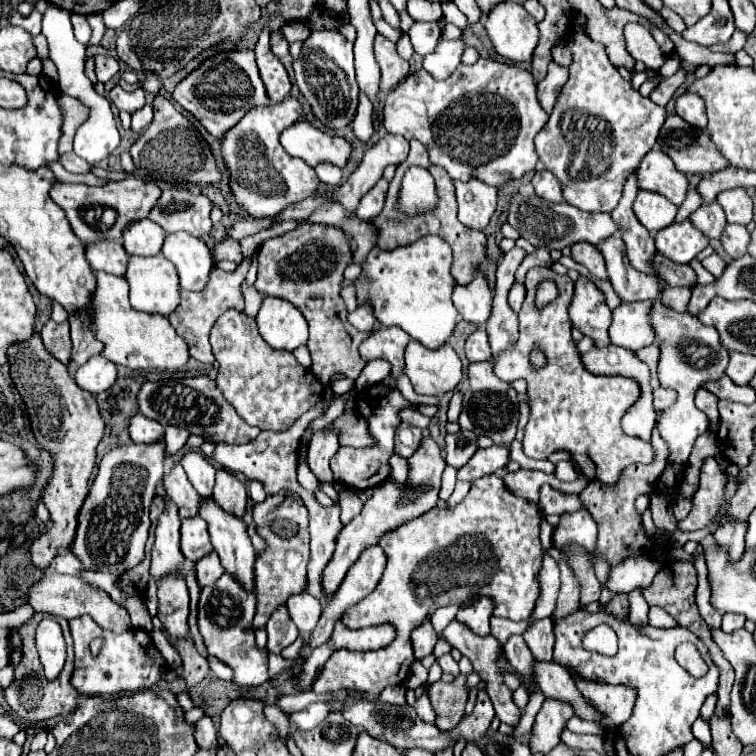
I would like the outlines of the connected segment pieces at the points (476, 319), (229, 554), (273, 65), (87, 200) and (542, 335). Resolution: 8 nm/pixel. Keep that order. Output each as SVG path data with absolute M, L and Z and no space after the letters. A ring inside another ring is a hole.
M481 273L469 285L457 285L453 291L453 303L461 317L479 327L483 327L491 317L491 299L493 293L487 285L487 277Z
M203 499L201 507L199 507L199 517L207 521L209 525L209 535L211 535L211 543L213 549L219 553L221 563L225 567L225 571L233 573L249 591L255 591L253 585L253 563L255 563L255 549L251 545L251 539L247 535L247 525L241 519L235 519L235 515L227 515L227 511L223 511L213 499Z
M265 29L261 33L257 47L255 47L255 55L257 55L257 67L259 67L259 73L261 73L261 79L265 83L269 99L273 103L281 103L291 91L291 81L289 81L287 69L271 51L269 29Z
M129 175L125 181L99 185L99 187L83 185L83 183L55 181L55 187L51 187L49 195L65 211L73 233L83 243L93 243L93 241L101 241L101 239L113 239L113 241L121 239L121 231L129 223L139 221L149 215L149 211L153 209L153 205L157 203L157 199L161 195L161 189L155 181L145 181L145 179L137 179L137 177ZM105 211L113 211L115 221L111 221L111 223L103 221L101 217Z
M533 267L527 273L525 287L527 297L519 311L519 341L515 349L503 351L495 361L495 375L499 379L507 383L525 379L529 385L527 397L531 413L524 429L523 451L528 457L544 460L553 451L565 449L589 481L597 479L599 472L607 475L609 472L608 485L613 485L627 465L653 461L651 443L627 437L621 429L621 417L637 401L639 385L633 379L599 377L585 369L577 343L571 337L567 305L573 299L573 281L567 275L557 275L551 267ZM541 277L553 279L559 285L559 297L543 311L537 311L533 299ZM535 345L547 355L547 365L541 371L533 371L529 365L529 353Z

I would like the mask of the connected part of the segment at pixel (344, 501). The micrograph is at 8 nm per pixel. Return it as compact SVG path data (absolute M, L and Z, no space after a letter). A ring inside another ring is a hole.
M343 489L339 491L339 507L341 507L341 521L345 525L351 519L355 519L355 515L363 509L363 501L357 497L355 491Z

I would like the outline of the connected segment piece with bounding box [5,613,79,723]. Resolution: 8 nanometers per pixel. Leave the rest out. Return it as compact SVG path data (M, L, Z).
M39 613L35 615L27 625L23 625L19 631L17 631L17 639L21 641L21 659L15 661L15 653L13 651L13 657L11 657L11 663L15 665L15 683L11 687L5 689L5 699L7 699L7 705L25 721L31 721L31 723L39 723L39 721L45 721L45 719L51 719L51 717L57 717L57 715L67 715L71 713L75 707L77 707L77 691L73 689L71 685L71 673L73 673L73 639L71 639L71 633L69 633L69 623L65 619L59 619L59 617L51 617L51 619L57 619L57 623L61 625L63 629L63 637L65 637L65 643L67 643L67 661L65 661L65 667L63 667L63 673L55 679L55 681L47 681L45 675L43 675L43 667L39 663L39 655L37 655L37 649L35 649L35 629L39 625L41 619L45 617L51 617L49 613Z

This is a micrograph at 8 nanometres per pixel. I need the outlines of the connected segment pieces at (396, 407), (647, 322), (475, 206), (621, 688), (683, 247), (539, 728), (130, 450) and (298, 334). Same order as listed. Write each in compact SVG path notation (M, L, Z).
M377 383L377 385L361 391L355 399L355 409L367 421L369 435L375 439L375 443L371 447L363 447L363 449L339 447L339 451L331 459L331 469L333 469L335 481L341 481L353 489L369 489L369 487L381 485L385 479L389 479L389 473L391 473L389 457L395 453L395 431L401 421L399 413L401 413L401 409L417 409L417 407L419 405L407 401L397 387Z
M621 303L613 311L611 343L631 351L639 351L653 343L655 331L651 327L653 303Z
M471 179L469 183L455 183L459 203L459 221L465 227L483 231L497 209L497 187Z
M573 675L573 681L577 689L583 693L587 701L591 701L601 713L605 713L605 719L601 725L605 729L613 725L621 725L631 717L633 705L635 705L635 689L625 685L601 685L595 681L579 679L579 675Z
M689 219L683 223L671 223L655 235L657 251L675 263L689 263L707 245L709 239L697 227L693 227Z
M545 699L541 711L531 729L529 747L534 753L549 752L561 743L561 733L567 727L567 721L573 717L573 711L567 703L559 703L555 699Z
M129 443L109 451L77 517L71 553L87 571L123 575L143 561L149 537L149 505L165 471L165 443Z
M265 297L257 313L261 337L273 347L293 351L307 343L307 321L301 311L279 297Z

